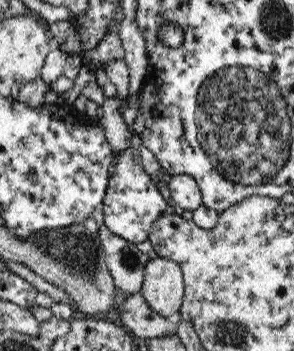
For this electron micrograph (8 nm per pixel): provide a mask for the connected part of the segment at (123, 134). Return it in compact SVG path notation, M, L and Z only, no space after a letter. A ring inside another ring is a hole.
M107 98L102 103L103 115L99 117L100 125L104 127L105 136L111 145L113 156L120 155L127 148L128 128L119 114L118 108L124 103L122 98Z

